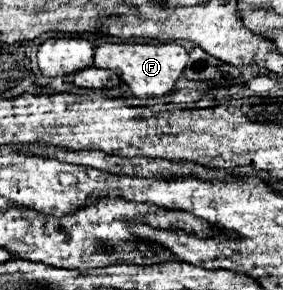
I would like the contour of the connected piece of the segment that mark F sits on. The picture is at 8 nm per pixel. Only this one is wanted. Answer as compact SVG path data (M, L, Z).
M102 43L96 47L94 65L114 71L132 91L134 97L162 97L172 91L176 79L188 63L188 53L176 43Z

